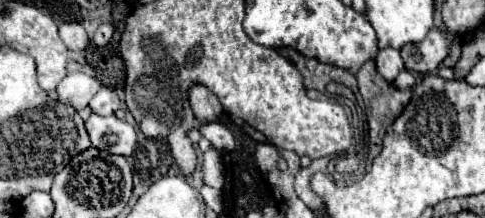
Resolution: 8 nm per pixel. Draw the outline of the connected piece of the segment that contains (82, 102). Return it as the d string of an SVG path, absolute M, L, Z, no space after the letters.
M81 71L77 73L69 73L57 87L57 95L59 95L59 101L65 103L65 105L71 105L73 109L81 111L89 105L89 99L101 89L101 83L91 77L91 75L85 75Z

